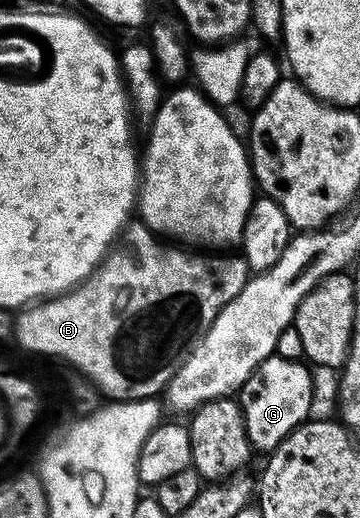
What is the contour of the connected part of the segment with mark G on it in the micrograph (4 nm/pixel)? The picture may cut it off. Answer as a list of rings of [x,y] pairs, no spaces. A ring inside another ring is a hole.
[[[273,356],[262,360],[258,368],[244,382],[238,391],[238,401],[244,409],[244,427],[248,429],[248,440],[257,451],[271,452],[277,450],[302,423],[309,421],[312,410],[312,374],[307,370],[309,367],[303,361],[294,358],[282,358]]]

